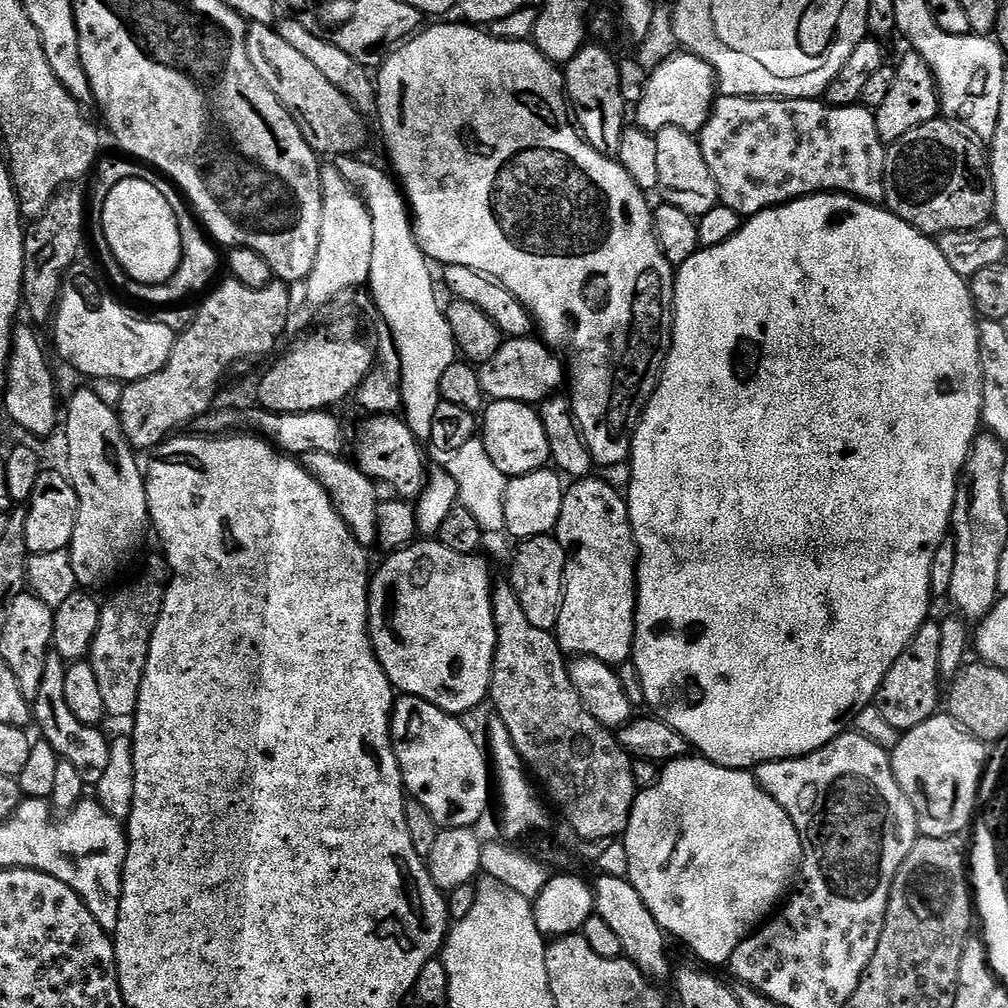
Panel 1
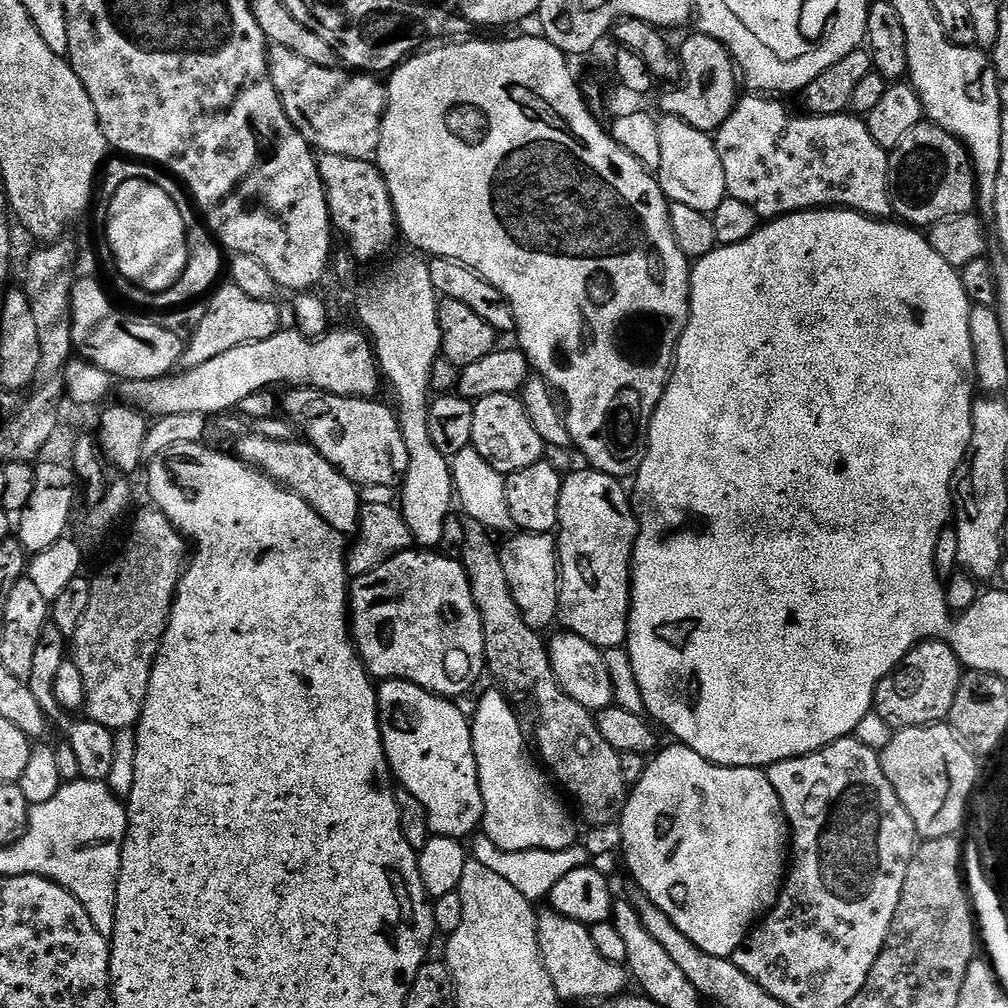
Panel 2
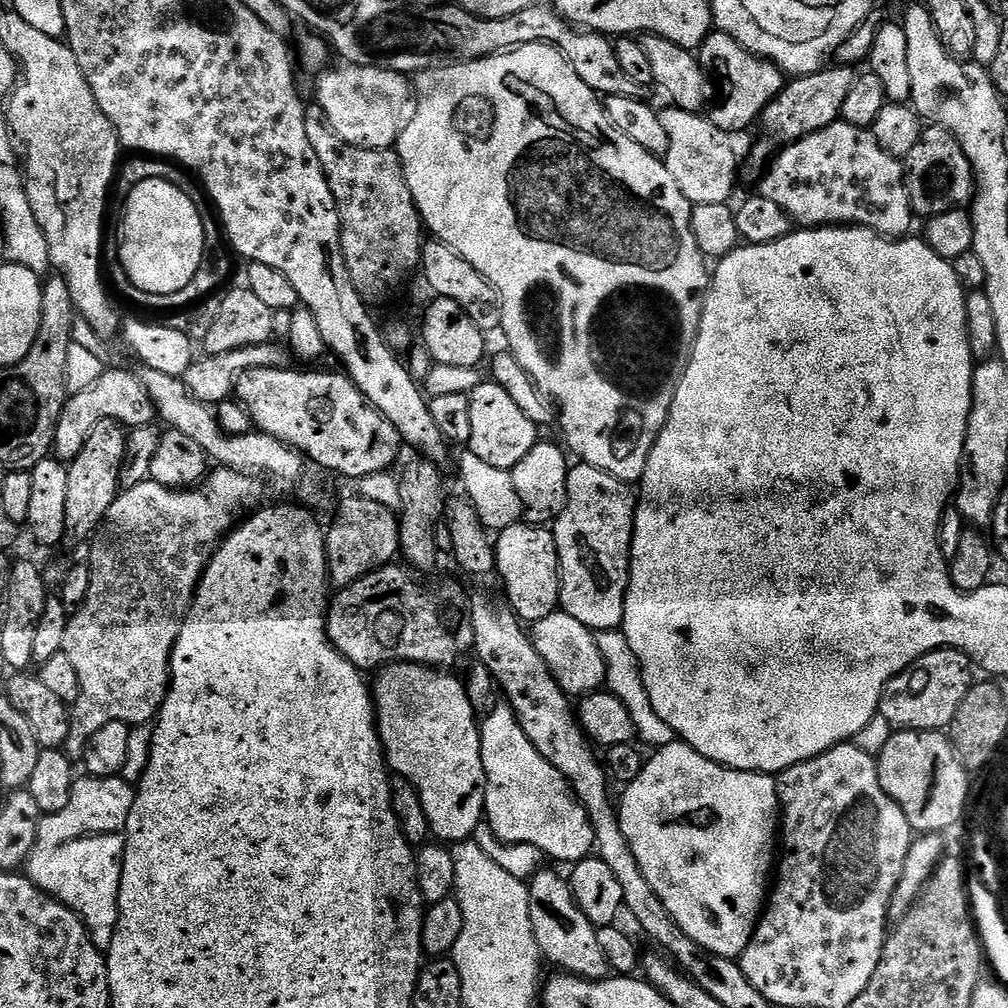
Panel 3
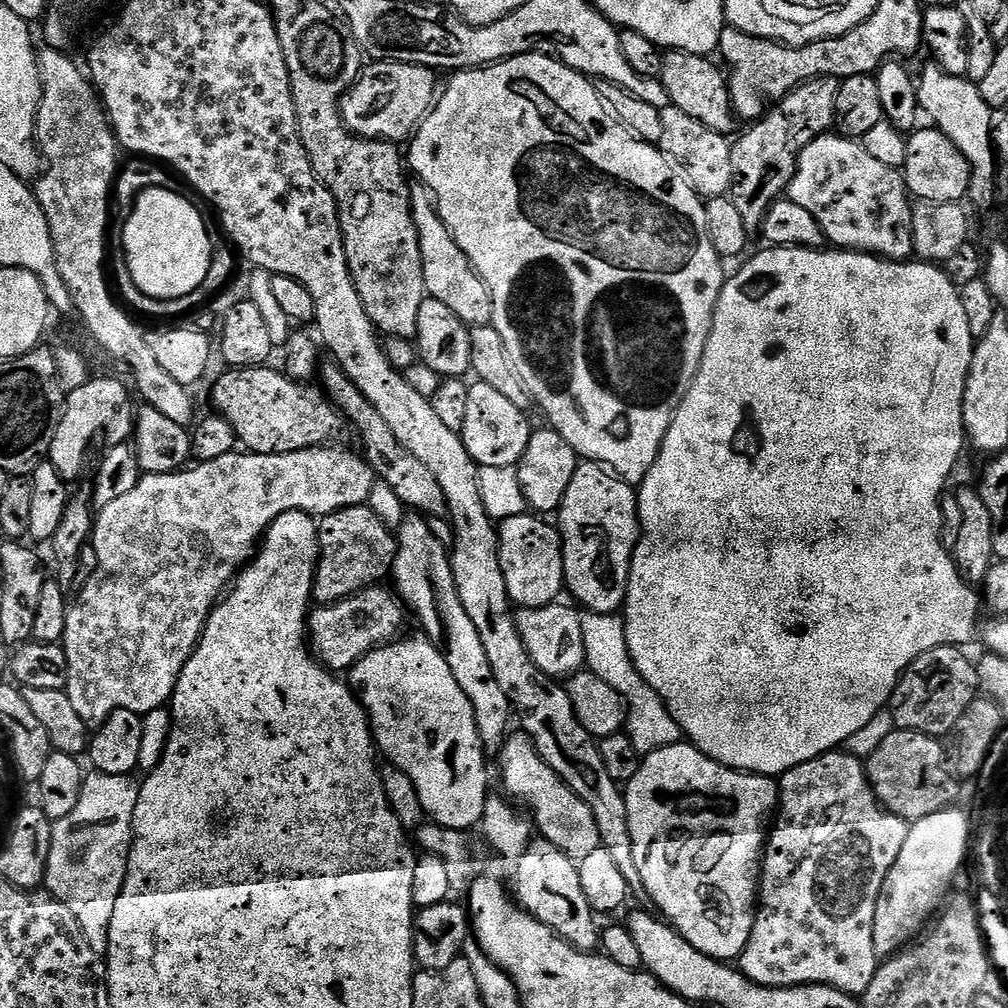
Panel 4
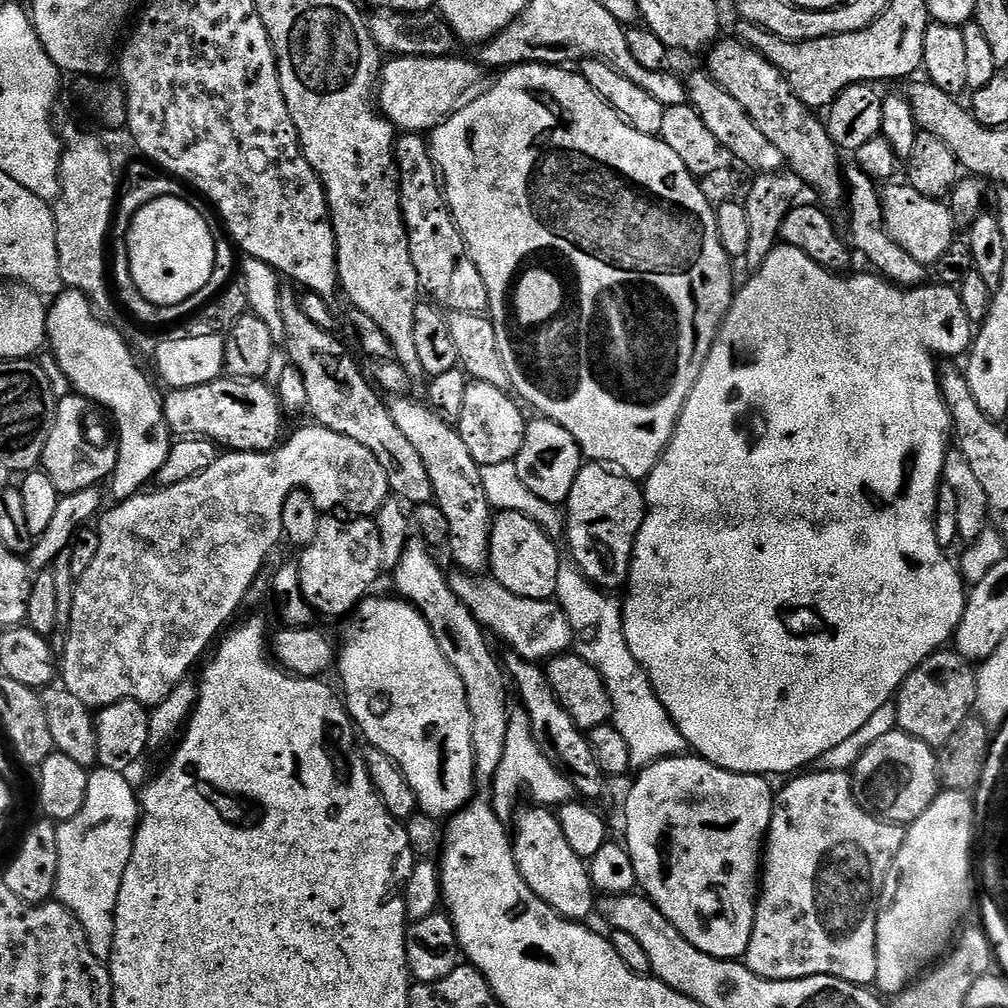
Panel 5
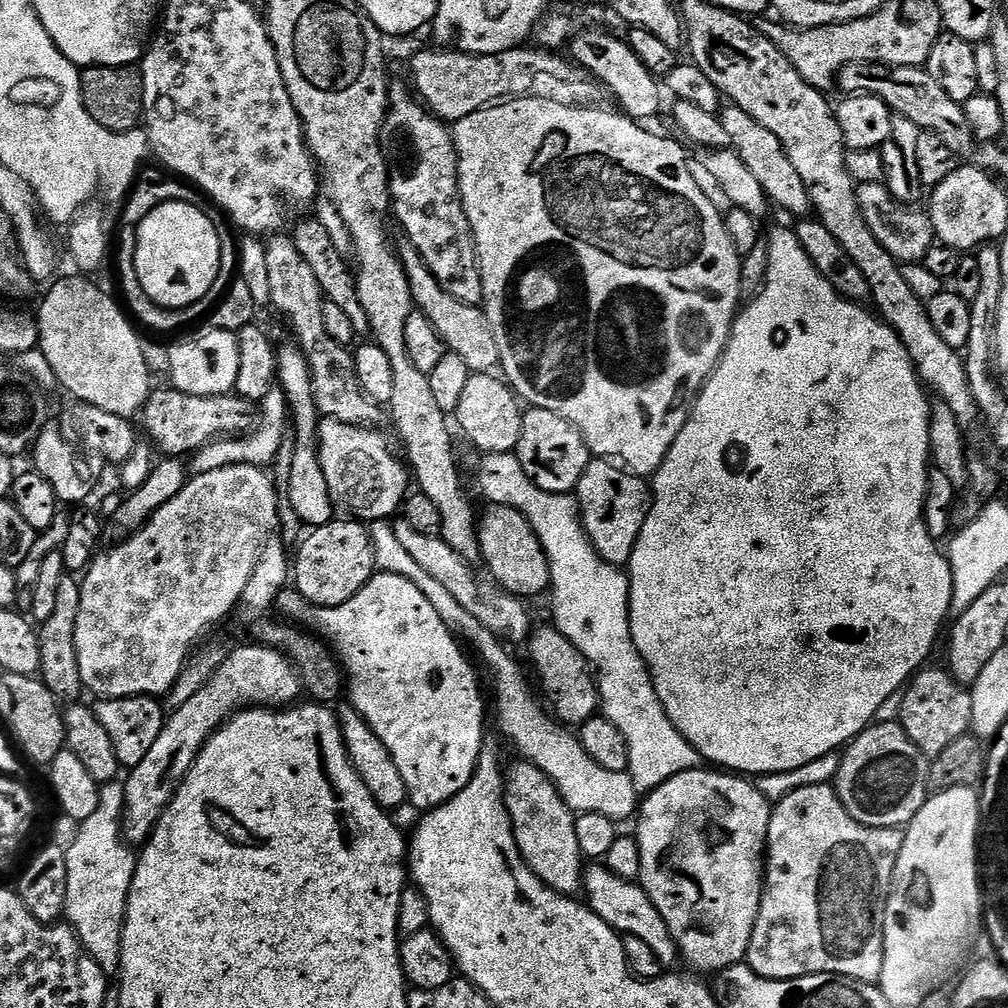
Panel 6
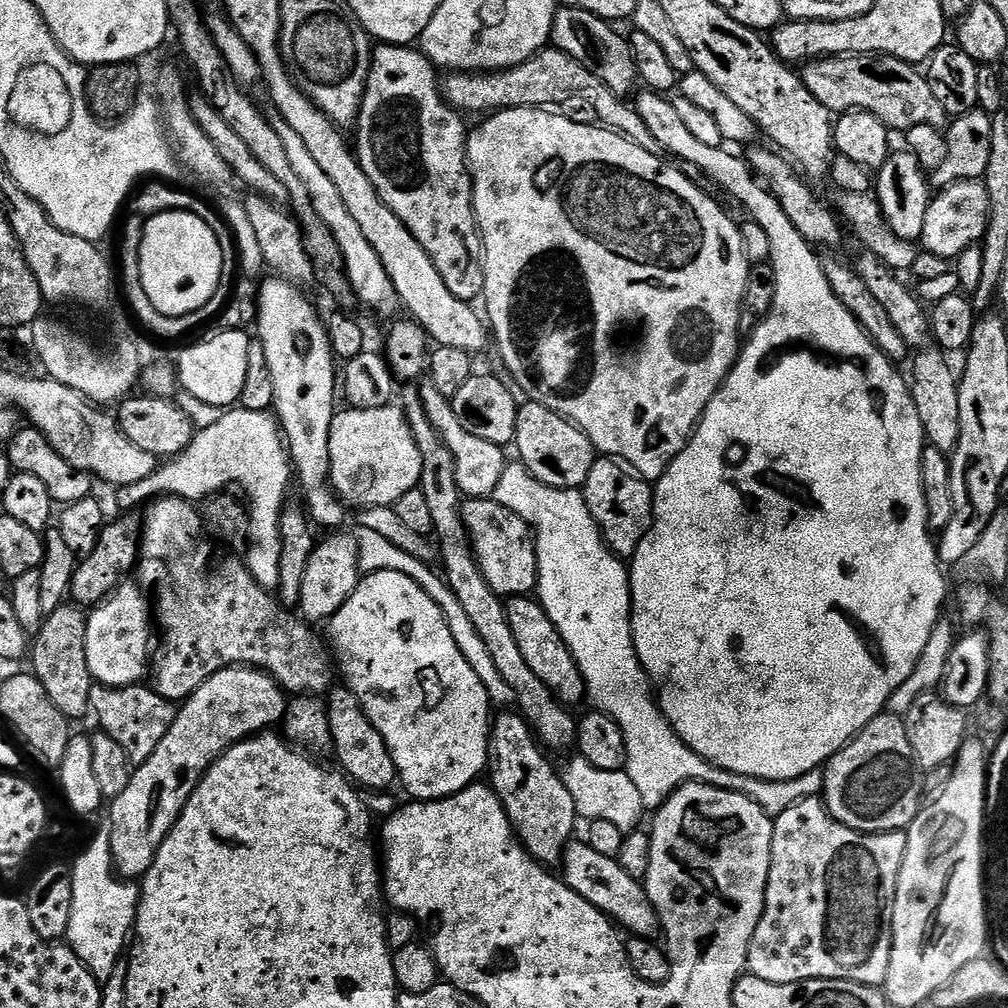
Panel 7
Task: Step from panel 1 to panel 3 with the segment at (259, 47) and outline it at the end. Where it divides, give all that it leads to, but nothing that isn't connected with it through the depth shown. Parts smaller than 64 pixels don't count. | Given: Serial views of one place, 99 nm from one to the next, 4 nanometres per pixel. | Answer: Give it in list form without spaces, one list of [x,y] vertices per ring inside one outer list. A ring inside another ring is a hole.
[[[374,64],[340,67],[344,68],[333,67],[319,73],[317,80],[320,81],[316,84],[319,115],[333,134],[351,148],[391,149],[400,138],[400,129],[410,108],[409,77]]]

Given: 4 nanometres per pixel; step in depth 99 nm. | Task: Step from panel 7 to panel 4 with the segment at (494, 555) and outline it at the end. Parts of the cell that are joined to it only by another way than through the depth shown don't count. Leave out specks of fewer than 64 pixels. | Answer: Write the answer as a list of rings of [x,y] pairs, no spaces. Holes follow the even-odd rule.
[[[525,514],[523,516],[505,516],[498,524],[502,574],[506,578],[508,597],[517,609],[541,608],[547,604],[557,603],[566,588],[564,583],[564,545],[560,543],[559,531],[553,525],[551,528],[544,520],[547,519],[536,514]]]

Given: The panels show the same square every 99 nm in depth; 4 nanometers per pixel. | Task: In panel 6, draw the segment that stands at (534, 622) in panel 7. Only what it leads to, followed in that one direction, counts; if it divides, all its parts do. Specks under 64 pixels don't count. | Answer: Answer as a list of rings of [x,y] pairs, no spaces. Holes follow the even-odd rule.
[[[554,626],[537,627],[526,641],[528,656],[540,675],[540,684],[552,703],[555,719],[565,726],[585,724],[590,717],[601,711],[600,686],[592,663]],[[556,711],[556,712],[555,712]],[[573,724],[573,725],[572,725]]]

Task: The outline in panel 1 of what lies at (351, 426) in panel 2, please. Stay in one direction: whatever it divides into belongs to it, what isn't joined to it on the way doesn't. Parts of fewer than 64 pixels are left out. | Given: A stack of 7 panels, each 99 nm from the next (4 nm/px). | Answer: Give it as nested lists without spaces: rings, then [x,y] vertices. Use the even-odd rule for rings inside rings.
[[[375,414],[367,417],[368,421],[360,428],[360,437],[355,437],[354,448],[356,444],[356,456],[354,462],[366,473],[374,482],[388,484],[393,493],[399,499],[409,502],[415,501],[416,497],[422,494],[424,482],[426,479],[426,467],[424,468],[424,452],[421,441],[416,439],[416,435],[410,430],[410,426],[399,415],[378,416]]]

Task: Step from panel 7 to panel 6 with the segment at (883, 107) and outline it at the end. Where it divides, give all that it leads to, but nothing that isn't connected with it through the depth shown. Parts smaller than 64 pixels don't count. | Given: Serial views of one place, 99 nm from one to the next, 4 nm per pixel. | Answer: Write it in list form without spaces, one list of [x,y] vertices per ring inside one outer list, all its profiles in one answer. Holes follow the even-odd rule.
[[[851,64],[840,71],[838,88],[844,94],[867,94],[882,98],[886,106],[898,116],[910,118],[925,132],[938,134],[953,154],[968,152],[974,147],[972,130],[964,118],[964,105],[954,102],[934,78],[923,67],[898,66],[891,68],[885,64]]]

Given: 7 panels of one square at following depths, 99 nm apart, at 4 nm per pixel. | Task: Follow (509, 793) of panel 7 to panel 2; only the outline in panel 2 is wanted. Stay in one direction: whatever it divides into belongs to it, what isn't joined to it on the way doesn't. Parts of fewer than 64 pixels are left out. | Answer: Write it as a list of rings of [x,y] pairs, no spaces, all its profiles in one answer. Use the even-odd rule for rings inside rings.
[[[545,910],[537,915],[536,933],[542,962],[550,974],[550,982],[554,982],[561,1001],[597,1000],[597,1002],[603,1002],[621,995],[627,989],[624,987],[630,984],[630,976],[625,965],[606,962],[606,958],[598,954],[589,925],[579,924],[562,914]]]

